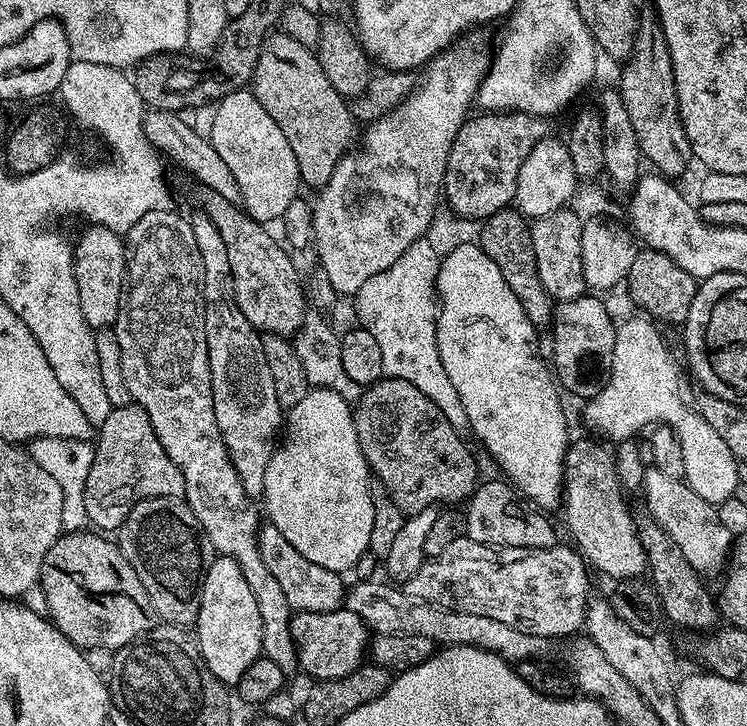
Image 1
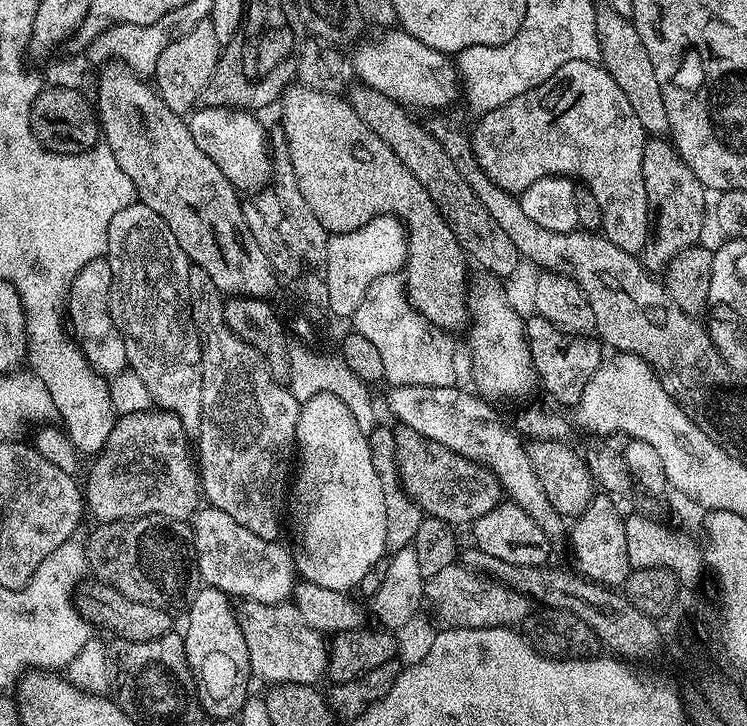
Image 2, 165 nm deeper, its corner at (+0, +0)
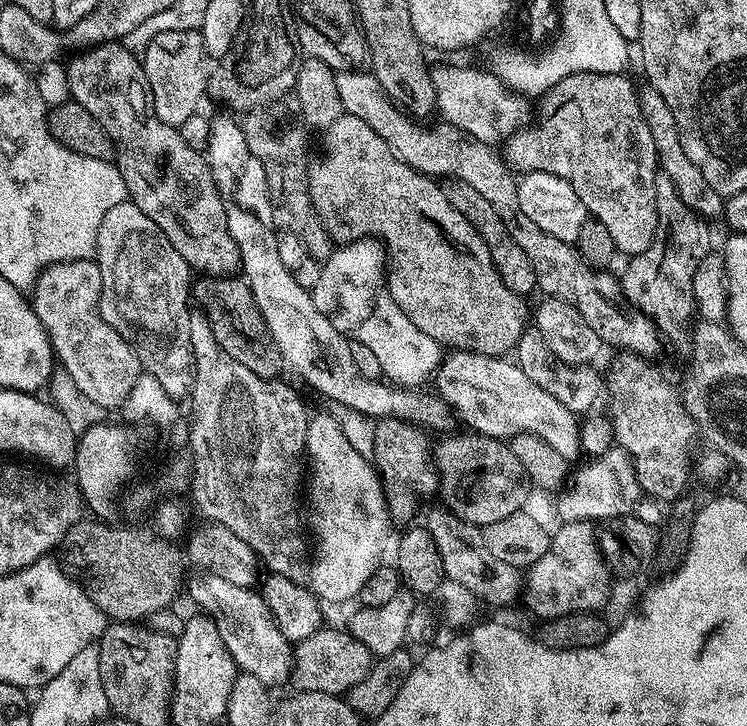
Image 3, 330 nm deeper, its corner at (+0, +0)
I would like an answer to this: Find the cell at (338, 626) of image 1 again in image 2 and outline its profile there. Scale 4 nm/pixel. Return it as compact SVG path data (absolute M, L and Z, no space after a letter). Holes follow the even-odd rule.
M257 600L241 603L238 608L242 638L246 638L246 650L250 658L252 676L255 679L268 680L269 685L274 684L310 684L315 685L316 680L324 680L328 670L329 645L325 637L314 631L298 614L295 603L263 604Z

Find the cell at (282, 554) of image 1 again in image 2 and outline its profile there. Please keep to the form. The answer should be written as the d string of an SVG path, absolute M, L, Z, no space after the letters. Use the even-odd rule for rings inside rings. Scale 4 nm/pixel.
M211 506L201 507L192 517L190 535L194 568L207 587L222 590L230 598L241 596L241 601L257 600L263 604L283 604L293 595L298 573L291 551L280 542L250 534L250 530L238 526L230 514L222 514L222 510Z

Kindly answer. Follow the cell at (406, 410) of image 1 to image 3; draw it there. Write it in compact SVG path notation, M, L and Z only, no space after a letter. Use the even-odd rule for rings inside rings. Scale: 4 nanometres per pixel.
M471 430L461 433L440 446L439 491L448 499L446 507L458 518L477 526L502 522L502 518L510 518L510 514L521 511L530 491L522 462L510 454L503 439Z

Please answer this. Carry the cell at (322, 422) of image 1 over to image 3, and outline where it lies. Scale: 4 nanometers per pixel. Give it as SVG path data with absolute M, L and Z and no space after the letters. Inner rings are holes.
M332 414L313 415L309 419L306 456L310 461L306 504L312 507L314 537L310 591L325 605L355 601L366 578L381 567L384 543L388 540L390 517L380 476L373 461L350 446Z

